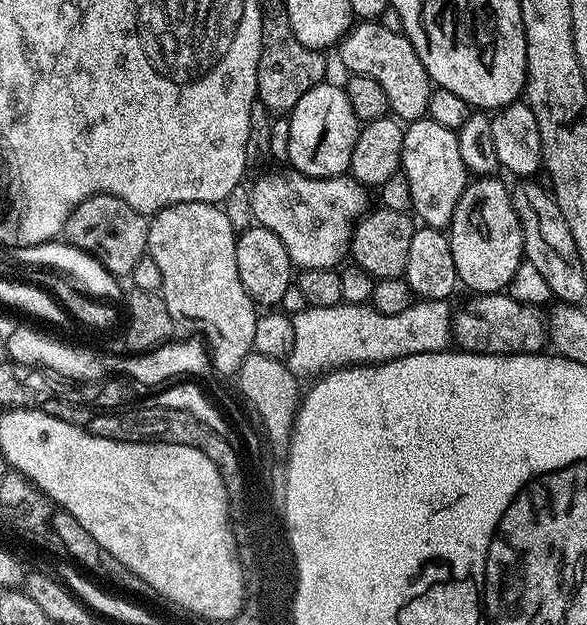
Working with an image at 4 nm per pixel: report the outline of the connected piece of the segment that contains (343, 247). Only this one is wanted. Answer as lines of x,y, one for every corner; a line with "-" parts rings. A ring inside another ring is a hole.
276,166
273,172
262,173
250,184
248,197
253,221
282,240
297,269
335,269
349,251
354,223
369,207
368,192
365,185
348,174
307,176
291,166

